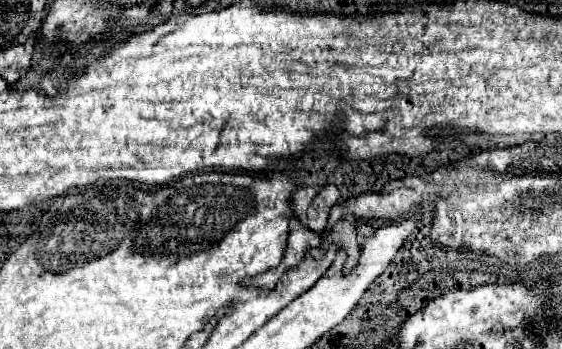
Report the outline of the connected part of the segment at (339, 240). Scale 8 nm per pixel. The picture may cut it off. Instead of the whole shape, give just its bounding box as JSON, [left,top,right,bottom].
[329,219,359,271]

